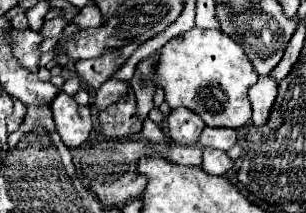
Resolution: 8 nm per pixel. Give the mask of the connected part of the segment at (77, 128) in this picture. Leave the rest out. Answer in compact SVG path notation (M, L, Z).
M59 92L51 102L51 114L57 134L69 148L79 146L87 140L91 132L89 106L79 106L73 96Z

